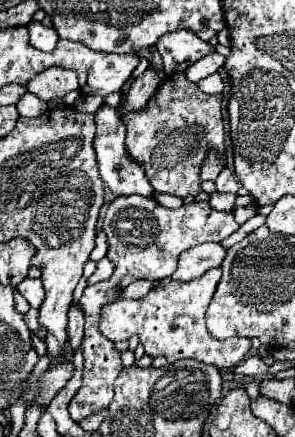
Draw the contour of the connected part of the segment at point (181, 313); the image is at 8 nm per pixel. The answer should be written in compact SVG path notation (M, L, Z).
M206 271L200 279L188 283L168 283L160 291L150 291L142 299L122 299L106 303L100 313L100 333L110 341L126 341L132 335L140 337L140 343L146 349L146 355L158 357L164 355L168 363L178 359L196 359L218 369L236 367L252 349L250 339L232 337L226 340L214 339L204 323L204 313L214 295L214 289L220 281L222 271Z

